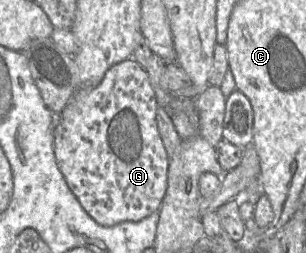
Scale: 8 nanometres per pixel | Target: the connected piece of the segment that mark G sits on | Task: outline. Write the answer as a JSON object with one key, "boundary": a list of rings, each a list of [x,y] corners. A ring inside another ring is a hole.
{"boundary":[[[128,58],[112,65],[98,84],[78,89],[57,115],[57,165],[83,209],[101,226],[137,222],[160,208],[167,189],[169,157],[158,131],[158,107],[145,68]]]}

